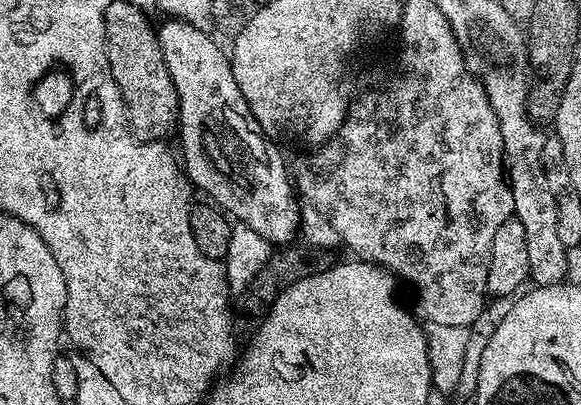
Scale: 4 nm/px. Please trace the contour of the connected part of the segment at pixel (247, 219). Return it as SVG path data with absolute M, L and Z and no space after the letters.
M173 17L165 20L163 27L157 28L158 44L168 65L172 85L176 85L178 94L178 126L176 139L182 142L180 162L187 179L195 188L203 191L211 204L217 205L223 212L229 213L241 226L256 229L272 245L286 245L300 227L300 203L296 198L296 187L291 172L286 172L286 163L278 152L279 144L263 135L254 122L248 101L240 93L240 85L232 77L230 56L213 39L210 31L196 29L182 19Z

